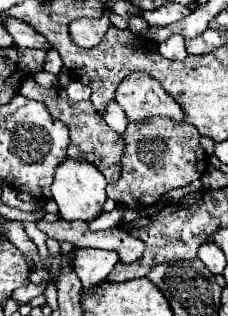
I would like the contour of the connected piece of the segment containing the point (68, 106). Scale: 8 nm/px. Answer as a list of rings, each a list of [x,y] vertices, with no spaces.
[[[25,79],[23,81],[23,87],[21,87],[21,93],[29,99],[35,99],[35,101],[41,101],[53,119],[59,119],[61,123],[67,125],[69,129],[69,135],[71,135],[71,141],[69,141],[69,147],[67,147],[67,155],[73,157],[73,159],[83,159],[83,161],[89,161],[93,163],[107,179],[107,183],[115,183],[121,175],[121,153],[123,153],[123,141],[121,141],[121,135],[117,135],[113,129],[107,127],[107,123],[101,119],[101,115],[93,109],[91,101],[81,101],[81,103],[75,103],[67,97],[65,89],[63,87],[53,87],[53,89],[43,89],[41,85],[37,85],[33,79]]]

